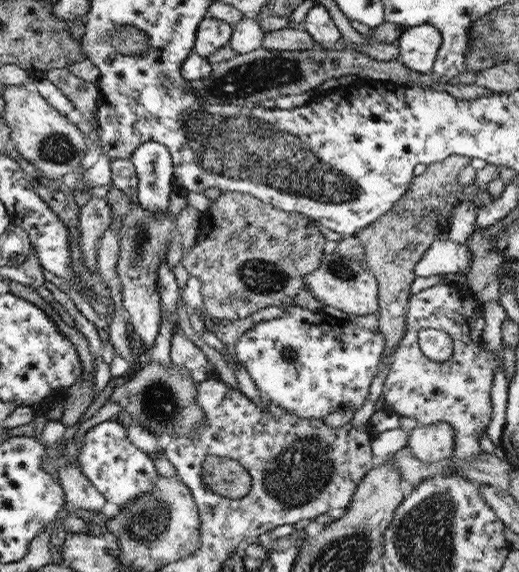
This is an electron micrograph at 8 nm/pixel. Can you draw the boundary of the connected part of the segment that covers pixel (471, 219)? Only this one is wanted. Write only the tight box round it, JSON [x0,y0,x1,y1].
[447,200,482,244]

